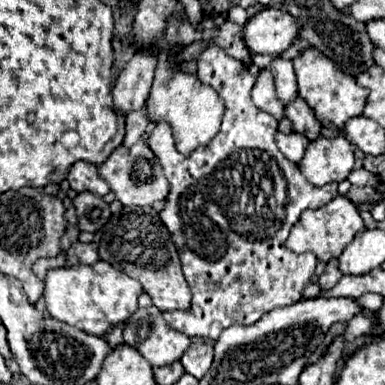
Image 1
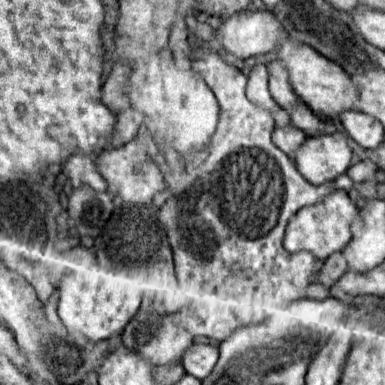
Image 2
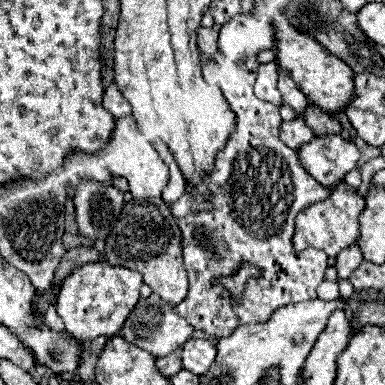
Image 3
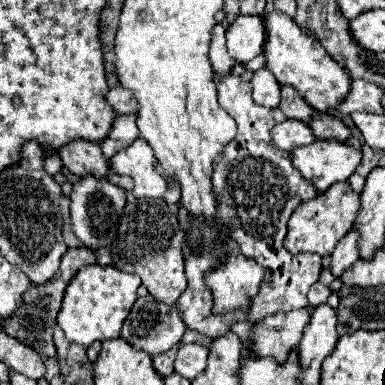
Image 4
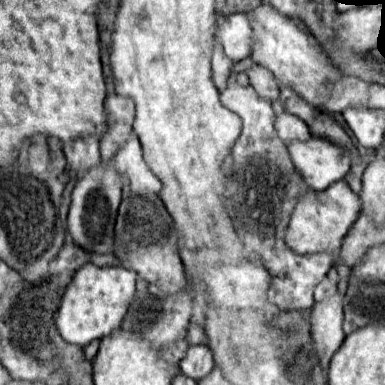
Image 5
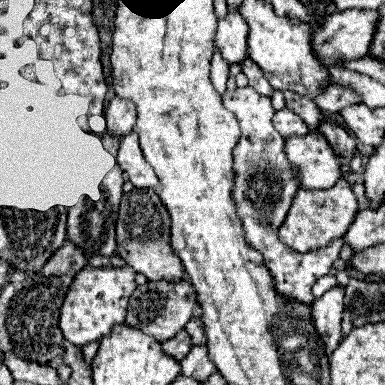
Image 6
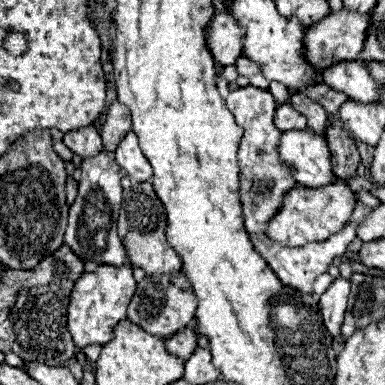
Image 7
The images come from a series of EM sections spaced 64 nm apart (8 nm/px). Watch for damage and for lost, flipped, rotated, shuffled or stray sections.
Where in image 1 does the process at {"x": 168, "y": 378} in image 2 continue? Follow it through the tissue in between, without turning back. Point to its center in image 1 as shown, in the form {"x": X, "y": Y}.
{"x": 166, "y": 377}

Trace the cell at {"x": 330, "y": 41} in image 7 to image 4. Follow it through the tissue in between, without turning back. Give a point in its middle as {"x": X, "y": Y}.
{"x": 376, "y": 30}

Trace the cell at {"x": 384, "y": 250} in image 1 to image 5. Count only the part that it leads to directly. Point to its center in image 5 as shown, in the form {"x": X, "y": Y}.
{"x": 380, "y": 180}

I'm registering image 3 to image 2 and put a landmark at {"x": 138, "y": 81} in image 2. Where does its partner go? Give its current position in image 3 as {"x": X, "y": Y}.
{"x": 140, "y": 85}

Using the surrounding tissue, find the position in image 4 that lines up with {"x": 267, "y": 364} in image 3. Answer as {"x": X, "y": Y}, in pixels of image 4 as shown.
{"x": 257, "y": 365}

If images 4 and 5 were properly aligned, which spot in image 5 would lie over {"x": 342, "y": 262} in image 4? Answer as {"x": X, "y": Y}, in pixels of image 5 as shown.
{"x": 349, "y": 261}

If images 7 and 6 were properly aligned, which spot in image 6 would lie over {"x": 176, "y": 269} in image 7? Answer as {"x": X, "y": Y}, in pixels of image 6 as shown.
{"x": 177, "y": 268}

